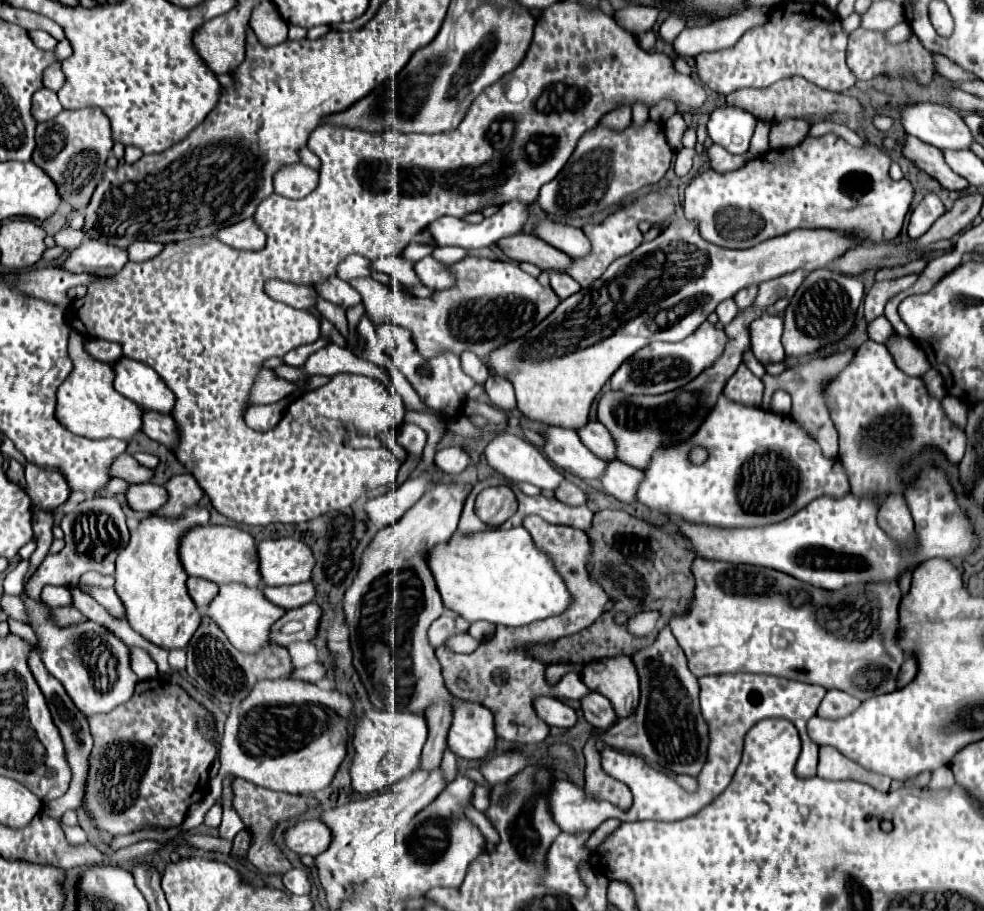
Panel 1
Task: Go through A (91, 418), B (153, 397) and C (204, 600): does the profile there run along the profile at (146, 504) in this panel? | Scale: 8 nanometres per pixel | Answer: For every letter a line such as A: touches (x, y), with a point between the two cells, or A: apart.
A: apart
B: apart
C: apart

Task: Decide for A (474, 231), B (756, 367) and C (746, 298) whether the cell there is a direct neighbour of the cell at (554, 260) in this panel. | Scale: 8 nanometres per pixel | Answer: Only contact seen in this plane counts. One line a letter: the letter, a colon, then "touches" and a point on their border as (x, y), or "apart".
A: touches (508, 236)
B: apart
C: apart

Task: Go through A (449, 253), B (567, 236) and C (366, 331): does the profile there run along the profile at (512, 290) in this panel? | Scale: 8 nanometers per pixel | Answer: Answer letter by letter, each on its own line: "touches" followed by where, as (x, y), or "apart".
A: touches (461, 259)
B: apart
C: touches (369, 319)

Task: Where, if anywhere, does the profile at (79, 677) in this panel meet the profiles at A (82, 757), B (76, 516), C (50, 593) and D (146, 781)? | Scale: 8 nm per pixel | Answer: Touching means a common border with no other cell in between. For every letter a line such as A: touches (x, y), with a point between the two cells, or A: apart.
A: touches (60, 683)
B: touches (31, 596)
C: touches (46, 603)
D: touches (117, 705)

